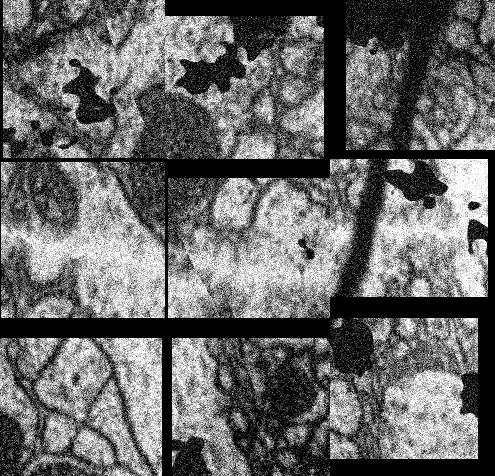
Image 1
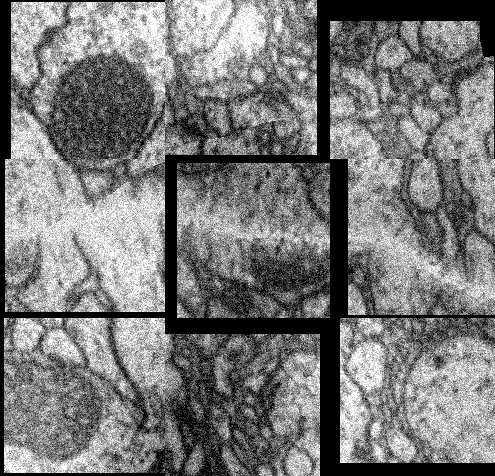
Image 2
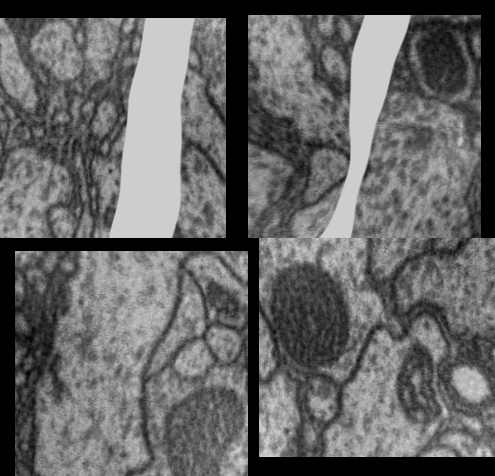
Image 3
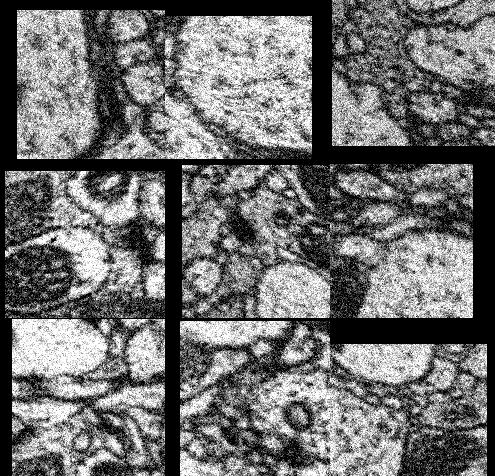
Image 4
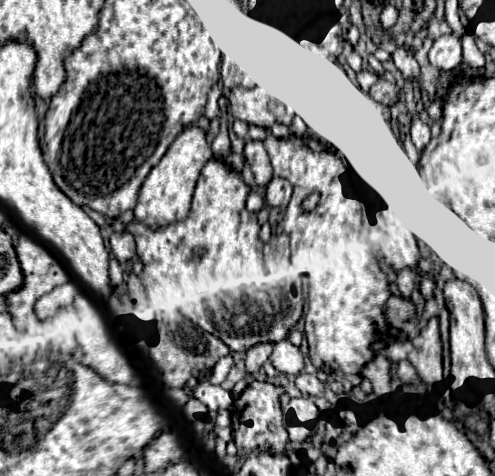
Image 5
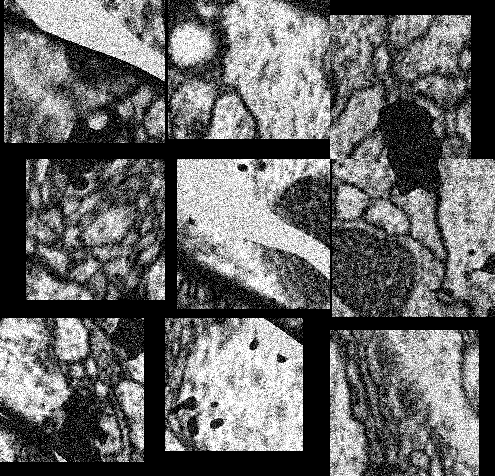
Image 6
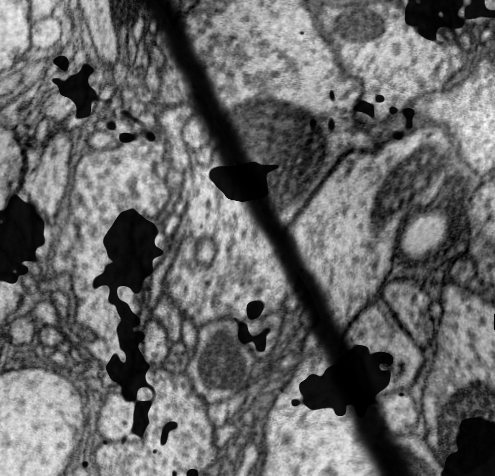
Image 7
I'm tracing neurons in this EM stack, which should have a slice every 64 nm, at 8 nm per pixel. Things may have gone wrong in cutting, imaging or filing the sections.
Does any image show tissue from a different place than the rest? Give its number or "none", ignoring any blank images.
4

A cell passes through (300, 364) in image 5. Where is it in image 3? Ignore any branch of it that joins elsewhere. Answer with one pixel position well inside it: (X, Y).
(333, 64)

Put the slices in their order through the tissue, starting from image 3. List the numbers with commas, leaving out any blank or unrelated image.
3, 7, 1, 6, 2, 5

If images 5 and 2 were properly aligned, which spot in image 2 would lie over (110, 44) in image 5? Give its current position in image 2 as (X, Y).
(83, 40)

